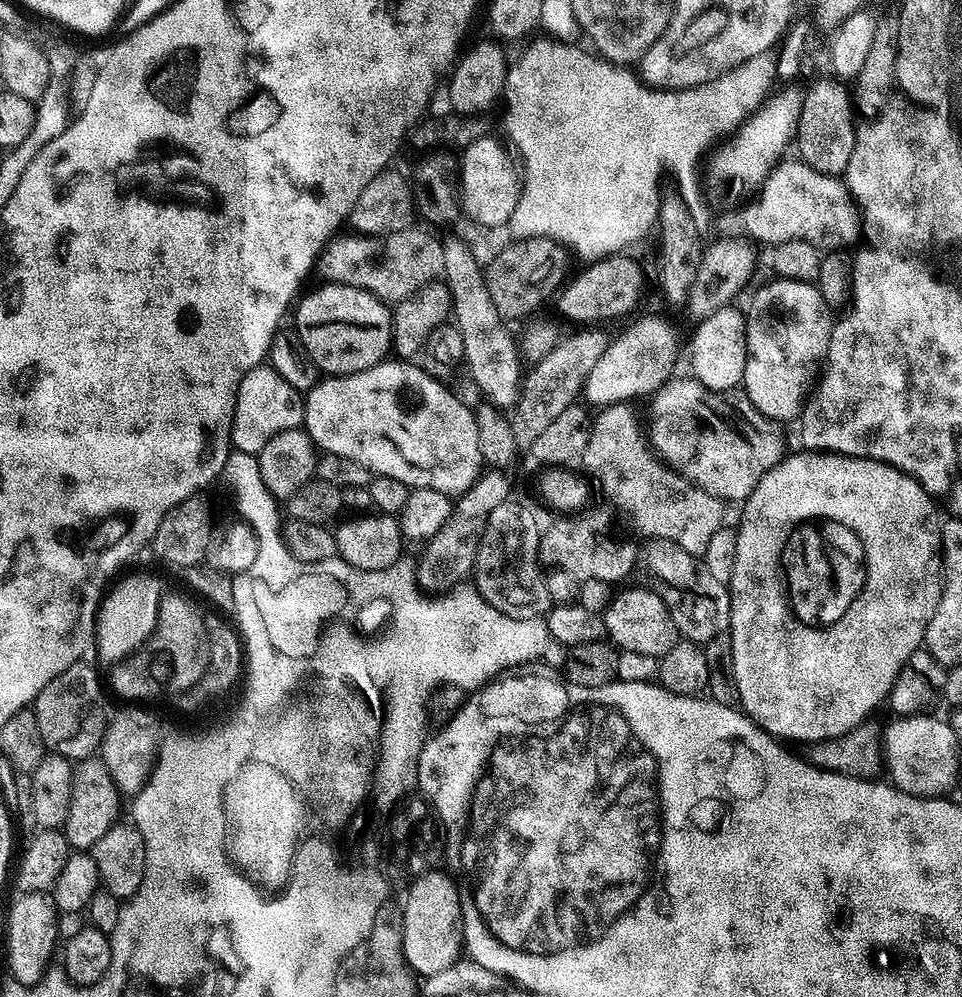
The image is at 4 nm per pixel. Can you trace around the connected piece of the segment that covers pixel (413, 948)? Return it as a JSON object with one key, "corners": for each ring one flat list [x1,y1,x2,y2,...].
{"corners":[[426,871,413,879,407,887,408,897,402,907,404,962,420,978,437,974,462,956,464,923,460,921,456,881,447,871,438,871]]}

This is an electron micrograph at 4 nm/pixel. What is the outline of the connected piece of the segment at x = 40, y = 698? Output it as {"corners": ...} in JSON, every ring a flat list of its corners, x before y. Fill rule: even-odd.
{"corners":[[87,659,66,666,58,678,54,678,36,695,34,711,38,718,38,730,42,730,42,742,49,753,65,756,79,762,91,757,99,749,104,736,104,692,100,680]]}

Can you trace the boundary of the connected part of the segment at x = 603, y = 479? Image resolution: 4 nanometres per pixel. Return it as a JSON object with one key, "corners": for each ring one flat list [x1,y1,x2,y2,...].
{"corners":[[628,402,611,404,608,407,601,407,595,413,590,442,586,442,586,450,580,456,579,463,584,464,585,470,596,479,601,494,609,500,607,503,617,504,622,511,629,512,633,522,645,532,645,537,654,540,669,540,674,542,674,546,682,546,686,554,703,558,711,536,718,534,718,530,725,527,725,501,702,490,697,484,692,484,683,473,652,453,652,448,644,437,644,428,640,425,640,416,631,408,632,406]]}

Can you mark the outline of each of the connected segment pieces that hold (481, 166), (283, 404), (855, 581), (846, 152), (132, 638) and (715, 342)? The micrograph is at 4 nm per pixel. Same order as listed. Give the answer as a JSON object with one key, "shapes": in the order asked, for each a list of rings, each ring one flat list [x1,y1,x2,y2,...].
{"shapes":[[[489,134,478,138,469,148,463,149,459,157,460,206,463,215,469,216,474,223,481,224,484,228,503,229,510,214,514,214,514,206,518,206,522,180,518,175,517,161,510,155,509,149,503,143,500,145,494,136]],[[267,363,258,365,250,374,242,378,238,386,238,394,234,402,234,422,232,423,232,442,231,447,238,452,245,452,251,456,256,456,270,442,270,438,282,434,282,430,294,430,301,427,304,423,304,396,282,374,278,374]],[[799,450,793,454,785,455,780,463,767,472,758,482,758,486,754,486,754,490,749,494,747,500,743,501,742,508,744,513,740,516,740,524,736,528,736,537,738,538,738,555,734,561,734,574,732,575,732,583,730,591,732,593,732,609,730,610,730,622,728,623,728,632,732,638,732,673,736,679,736,695,738,697,739,707,744,715,759,726,765,732,769,732,771,736,775,736,781,742,792,742,788,740,801,740,805,746,821,744,823,740,833,740,842,734,846,734,850,730,854,730,858,725,865,723,869,719,868,716,875,710,879,704,883,705,887,701,890,690,894,686,894,678,898,678,898,670,902,670,902,666,906,662,906,658,910,658,910,654,914,654,924,643,924,635,926,634,926,626,930,622,930,618,934,618,936,607,940,601,940,586,942,583,942,553,940,550,940,526,942,516,936,513,937,501,928,495,928,491,921,486,912,476,907,476,905,472,883,464,877,460,863,460,862,458,854,458,853,456,838,456,835,452,810,452,807,450]],[[839,79,820,80,812,89,804,92,802,110,798,114,794,148,806,166,826,176,843,177,846,166,850,166,850,154,854,154,854,142,858,124,852,121,854,109,850,92]],[[132,574,121,577,101,601,96,617,94,652,108,668,132,655,156,629,160,600,164,595,161,582,150,574]],[[725,306,714,310,699,321,696,333,692,336,691,375,702,386,715,392,730,392,739,389,744,383,746,358,746,316,736,306]]]}

